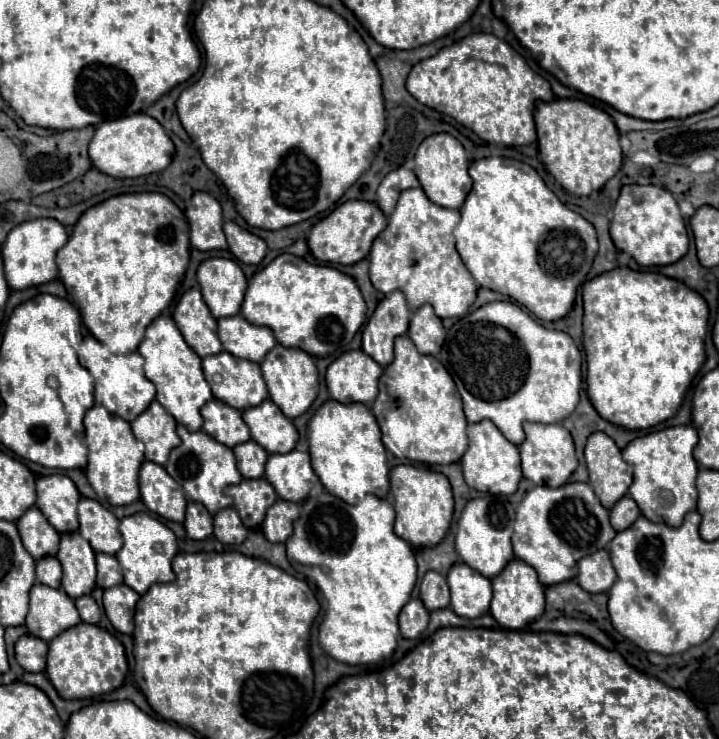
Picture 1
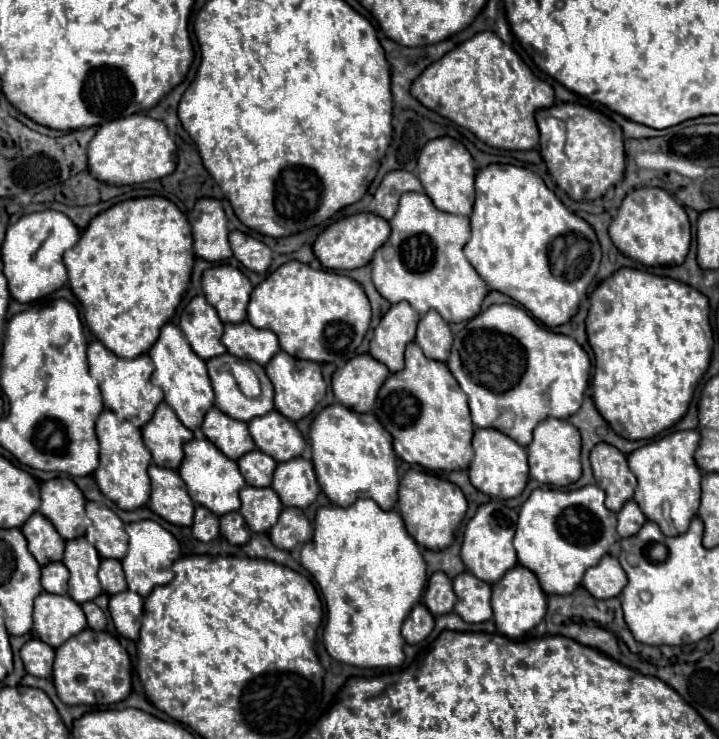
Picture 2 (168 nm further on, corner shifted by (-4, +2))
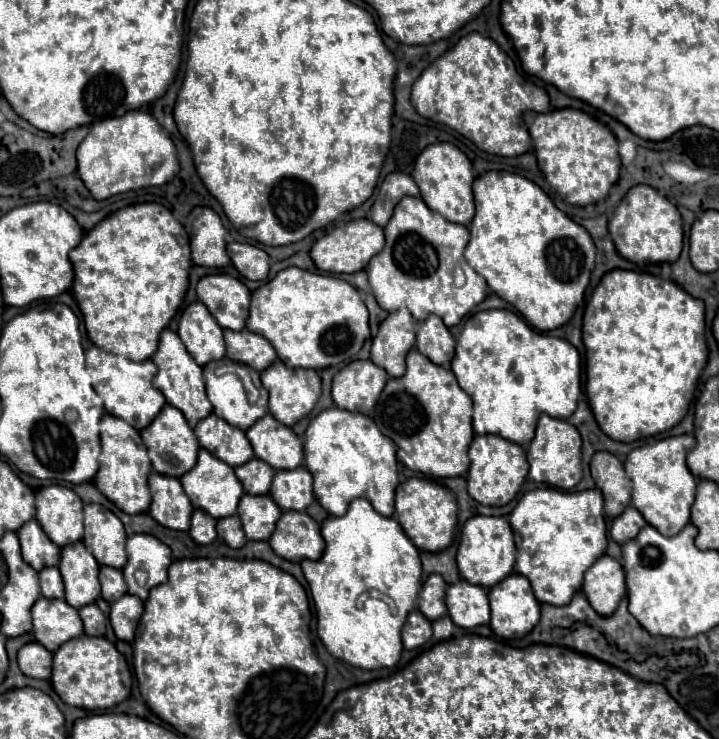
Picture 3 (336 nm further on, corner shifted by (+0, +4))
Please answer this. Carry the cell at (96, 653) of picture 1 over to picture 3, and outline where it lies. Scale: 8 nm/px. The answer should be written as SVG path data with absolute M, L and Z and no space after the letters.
M88 634L64 642L54 652L54 666L50 680L62 702L90 712L106 710L120 704L124 698L130 696L132 686L130 668L124 656L116 650L116 646L104 636L88 636Z

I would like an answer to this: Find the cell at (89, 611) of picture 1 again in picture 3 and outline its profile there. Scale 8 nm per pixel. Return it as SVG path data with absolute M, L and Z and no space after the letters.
M86 604L80 610L80 618L84 622L84 632L86 634L94 634L94 636L104 636L104 628L106 628L106 618L100 612L100 608L96 604Z

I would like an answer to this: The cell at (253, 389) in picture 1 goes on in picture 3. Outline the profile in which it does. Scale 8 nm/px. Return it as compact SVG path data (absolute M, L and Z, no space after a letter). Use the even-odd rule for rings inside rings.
M224 357L218 361L209 362L203 368L203 376L206 376L206 392L214 406L214 414L218 414L222 420L230 422L232 426L246 430L258 418L267 414L268 391L261 383L260 373L250 366ZM242 384L244 384L244 388L242 388ZM244 390L246 390L246 394L244 394ZM246 396L248 396L248 400L246 400Z

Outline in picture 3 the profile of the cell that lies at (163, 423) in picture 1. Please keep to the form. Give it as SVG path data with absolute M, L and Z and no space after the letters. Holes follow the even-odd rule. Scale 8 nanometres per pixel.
M166 404L160 414L152 420L152 424L140 432L140 436L148 448L150 460L166 460L170 464L172 476L180 478L196 464L200 444L194 436L194 430L188 426L184 414L178 408ZM174 460L176 466L172 466Z

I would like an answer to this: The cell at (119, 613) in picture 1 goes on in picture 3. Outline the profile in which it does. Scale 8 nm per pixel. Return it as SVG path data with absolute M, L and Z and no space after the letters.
M124 594L110 606L110 624L120 640L132 642L138 620L142 616L142 600L132 594Z

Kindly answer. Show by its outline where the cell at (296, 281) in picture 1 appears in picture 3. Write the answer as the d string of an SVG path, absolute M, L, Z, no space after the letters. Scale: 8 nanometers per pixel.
M296 266L280 270L270 282L266 282L264 286L252 292L250 316L248 316L246 328L268 338L270 344L276 348L278 358L286 366L314 368L314 370L322 370L328 366L354 360L354 356L358 354L366 338L370 338L368 310L366 310L360 290L356 290L352 284L348 284L342 278L328 276L328 274L314 274L302 268L296 268Z

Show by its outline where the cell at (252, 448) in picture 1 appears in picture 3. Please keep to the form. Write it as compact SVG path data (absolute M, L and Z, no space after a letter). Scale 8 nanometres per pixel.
M252 458L246 464L236 466L236 476L248 494L268 494L274 468L260 458Z

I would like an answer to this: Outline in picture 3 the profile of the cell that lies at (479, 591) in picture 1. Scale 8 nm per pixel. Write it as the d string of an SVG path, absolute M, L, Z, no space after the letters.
M458 580L448 586L446 606L452 622L460 628L474 628L490 622L486 590L466 580Z

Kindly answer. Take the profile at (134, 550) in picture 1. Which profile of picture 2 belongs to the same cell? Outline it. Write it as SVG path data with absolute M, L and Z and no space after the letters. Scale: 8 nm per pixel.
M152 520L128 524L126 534L128 534L128 554L122 560L122 566L124 566L128 590L138 592L140 596L146 598L156 586L168 584L174 578L170 568L174 560L180 558L180 546L168 530L164 530L158 522L152 522Z

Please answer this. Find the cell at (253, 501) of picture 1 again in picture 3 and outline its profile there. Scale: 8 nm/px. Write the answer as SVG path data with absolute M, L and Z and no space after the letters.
M244 494L238 504L238 516L248 540L268 540L274 532L274 522L280 518L282 510L268 494L252 496Z

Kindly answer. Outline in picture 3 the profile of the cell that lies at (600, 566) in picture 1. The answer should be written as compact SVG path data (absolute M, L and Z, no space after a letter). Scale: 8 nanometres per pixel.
M604 554L590 570L586 570L582 590L598 614L612 614L626 592L622 564Z

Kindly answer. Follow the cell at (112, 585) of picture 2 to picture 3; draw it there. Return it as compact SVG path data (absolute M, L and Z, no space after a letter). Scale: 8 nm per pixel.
M100 566L100 584L102 584L102 598L110 604L116 602L128 590L122 578L122 570L112 566Z

